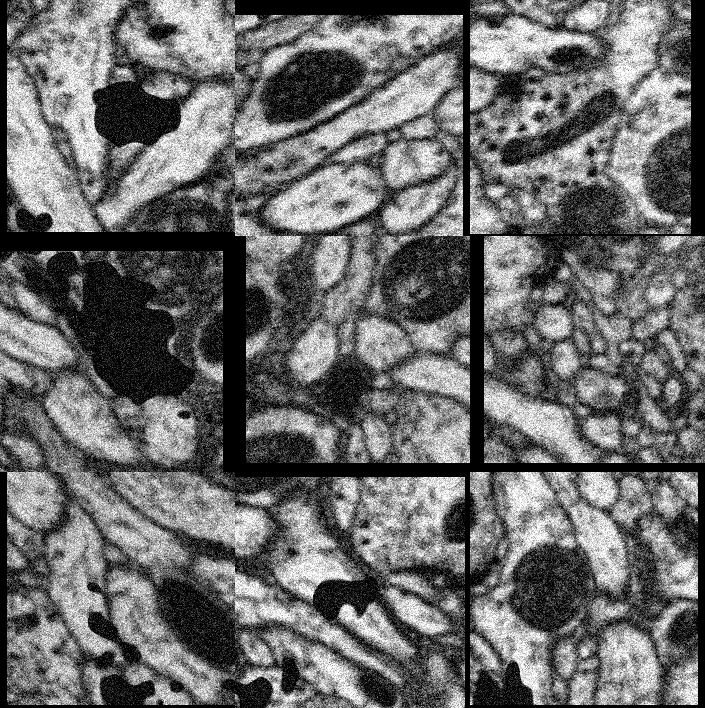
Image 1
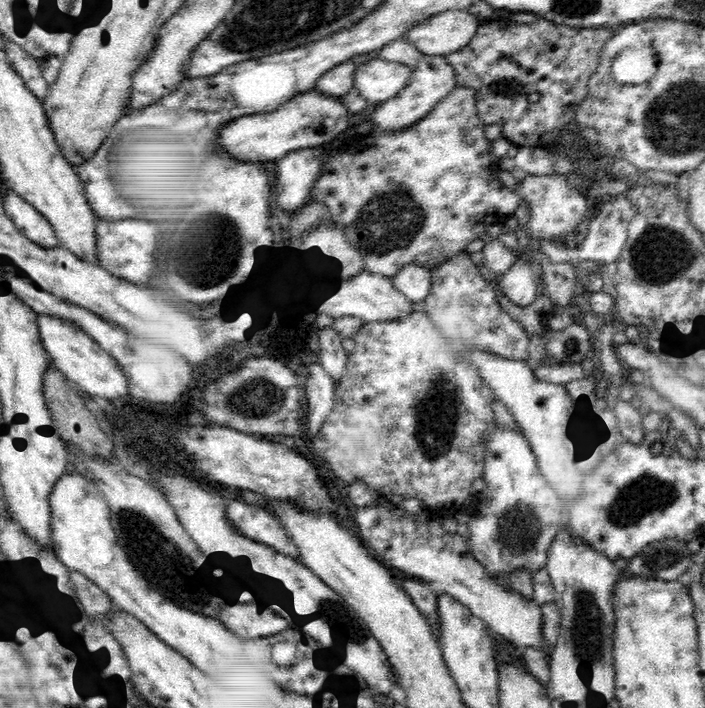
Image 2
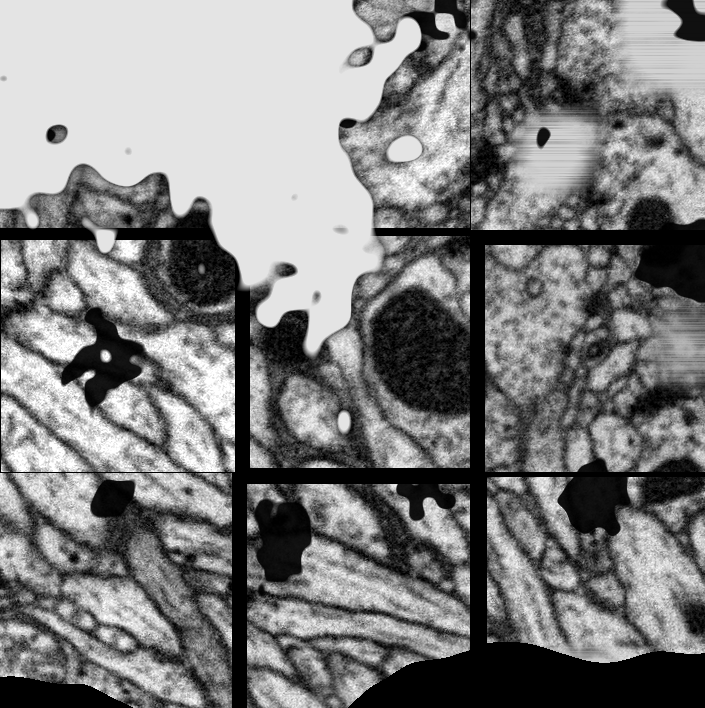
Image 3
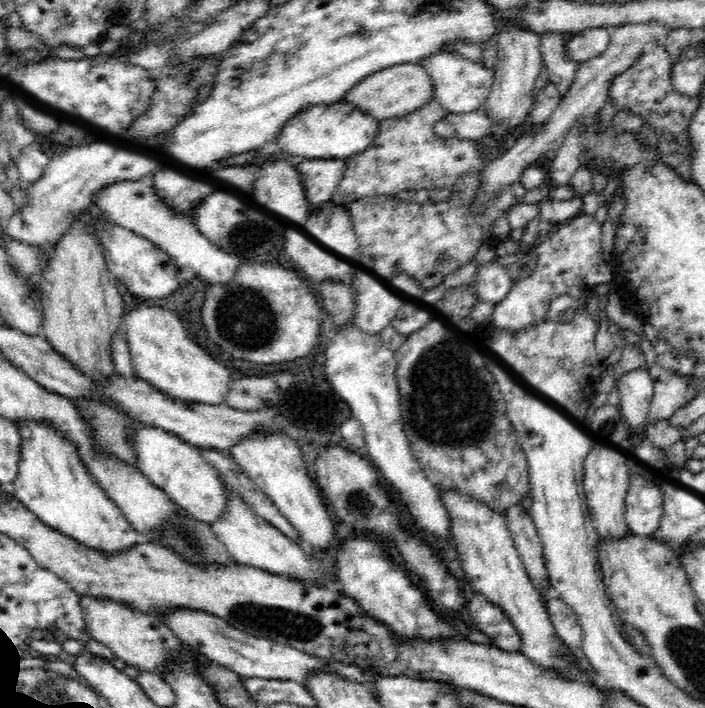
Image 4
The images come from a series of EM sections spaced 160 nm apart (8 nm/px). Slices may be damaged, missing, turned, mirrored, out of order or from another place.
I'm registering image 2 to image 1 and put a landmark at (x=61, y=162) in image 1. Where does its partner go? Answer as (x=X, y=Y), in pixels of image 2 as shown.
(x=30, y=89)

